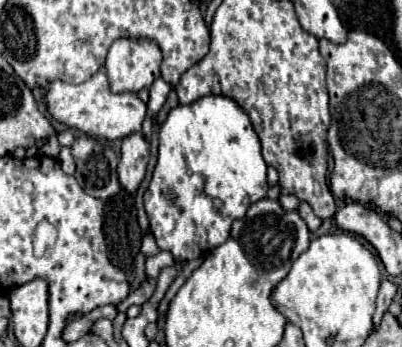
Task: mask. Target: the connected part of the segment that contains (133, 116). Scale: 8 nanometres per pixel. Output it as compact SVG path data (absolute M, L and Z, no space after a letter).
M99 70L89 80L81 84L67 84L67 82L51 82L49 90L45 92L47 110L55 120L69 128L77 128L93 138L105 140L121 140L141 130L143 120L147 118L147 104L137 96L137 92L119 92L113 94L109 86L109 78L105 70Z

